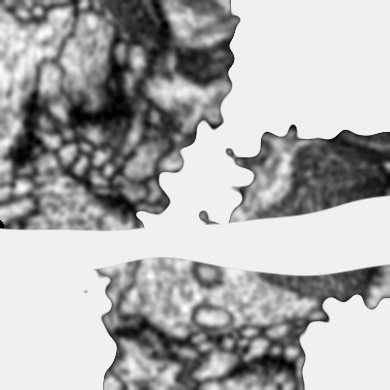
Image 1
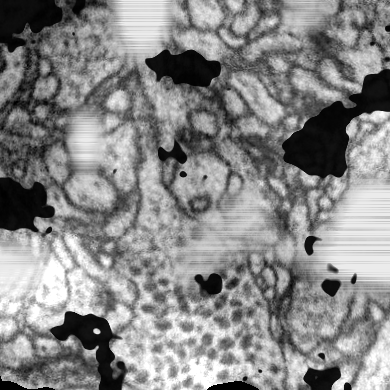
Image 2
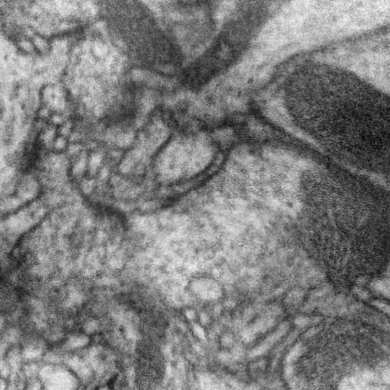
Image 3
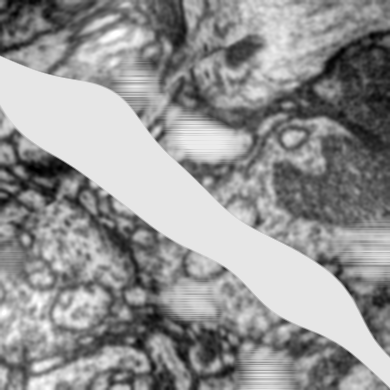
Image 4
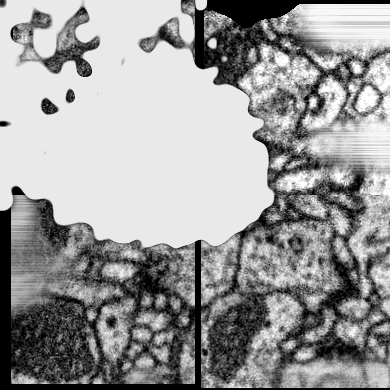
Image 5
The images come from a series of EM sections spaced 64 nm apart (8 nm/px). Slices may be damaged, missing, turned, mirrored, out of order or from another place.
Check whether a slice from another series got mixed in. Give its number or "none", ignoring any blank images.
2

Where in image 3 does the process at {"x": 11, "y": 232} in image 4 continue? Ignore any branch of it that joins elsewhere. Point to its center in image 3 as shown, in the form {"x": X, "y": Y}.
{"x": 22, "y": 223}

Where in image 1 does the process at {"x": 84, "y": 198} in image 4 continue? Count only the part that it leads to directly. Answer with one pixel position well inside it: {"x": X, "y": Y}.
{"x": 95, "y": 179}

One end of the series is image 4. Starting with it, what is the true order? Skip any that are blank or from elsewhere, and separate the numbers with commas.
4, 1, 3, 5

